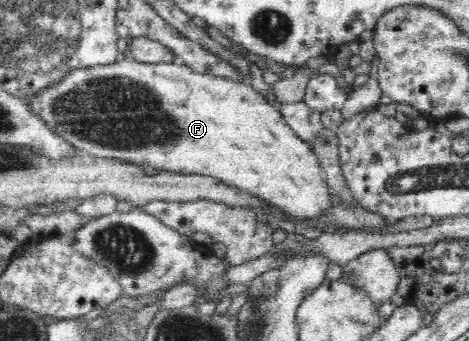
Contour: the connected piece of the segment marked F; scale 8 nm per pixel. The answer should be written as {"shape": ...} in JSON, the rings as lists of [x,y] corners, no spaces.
{"shape":[[[123,59],[113,62],[113,64],[107,64],[107,66],[75,68],[63,80],[57,86],[53,86],[55,90],[45,90],[39,96],[29,96],[29,100],[25,98],[25,102],[35,106],[35,110],[33,110],[35,114],[39,114],[41,118],[47,118],[47,122],[51,122],[55,126],[55,130],[59,130],[59,134],[63,134],[65,138],[71,138],[71,143],[86,154],[91,154],[95,157],[118,158],[120,161],[135,163],[140,168],[141,166],[149,165],[156,169],[165,169],[176,173],[212,176],[223,181],[223,184],[237,189],[239,193],[245,193],[245,195],[267,204],[269,208],[277,209],[280,214],[284,214],[288,219],[299,221],[299,224],[307,223],[308,221],[321,223],[322,219],[325,219],[334,208],[334,194],[329,188],[327,173],[321,166],[319,155],[315,152],[313,144],[305,142],[299,135],[295,134],[295,131],[281,114],[281,109],[267,103],[263,95],[255,91],[251,84],[233,82],[228,80],[228,78],[216,77],[208,72],[200,73],[179,62],[149,64],[135,59],[130,61]]]}

